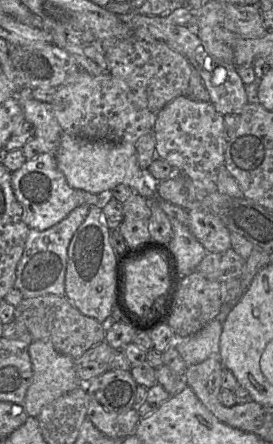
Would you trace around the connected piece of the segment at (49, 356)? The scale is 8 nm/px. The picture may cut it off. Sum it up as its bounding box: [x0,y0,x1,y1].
[24,340,88,418]

